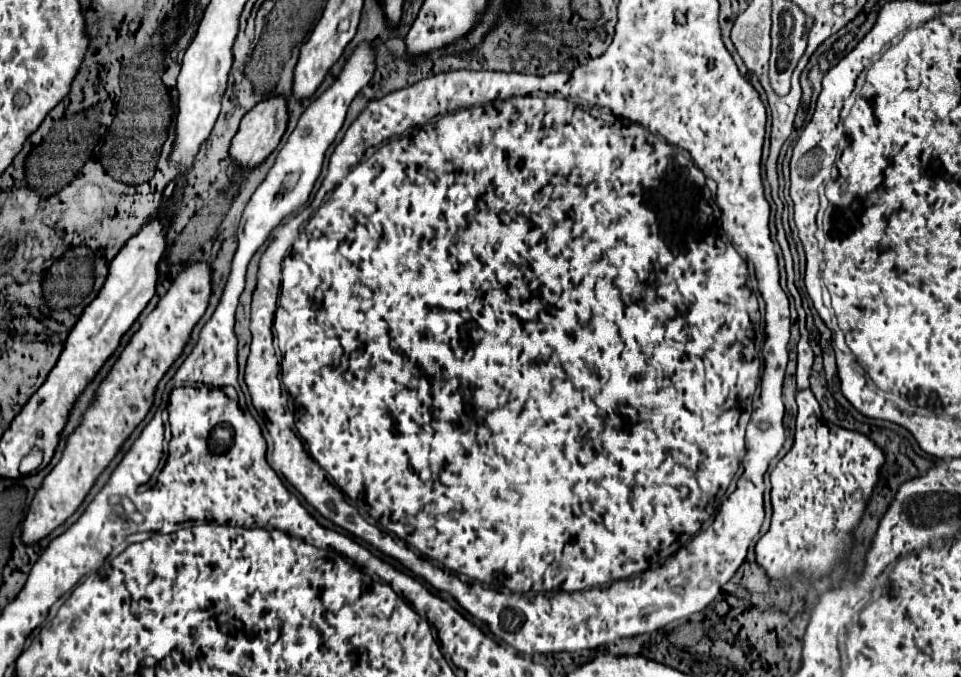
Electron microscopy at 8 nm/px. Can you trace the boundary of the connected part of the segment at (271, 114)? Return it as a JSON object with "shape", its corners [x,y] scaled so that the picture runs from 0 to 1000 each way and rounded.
{"shape":[[[286,140],[286,143],[280,143],[272,152],[267,152],[251,176],[251,188],[240,211],[240,223],[238,223],[240,232],[247,235],[253,250],[274,241],[280,232],[280,226],[290,214],[290,208],[299,191],[299,182],[301,182],[301,161],[299,161],[299,146],[294,140]]]}

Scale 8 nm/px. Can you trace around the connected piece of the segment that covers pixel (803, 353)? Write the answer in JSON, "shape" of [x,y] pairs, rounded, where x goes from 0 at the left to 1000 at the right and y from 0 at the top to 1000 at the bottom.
{"shape":[[[836,498],[834,507],[829,510],[831,524],[829,524],[829,575],[840,575],[842,572],[842,551],[844,551],[844,539],[846,539],[846,518],[840,507],[840,501]]]}

